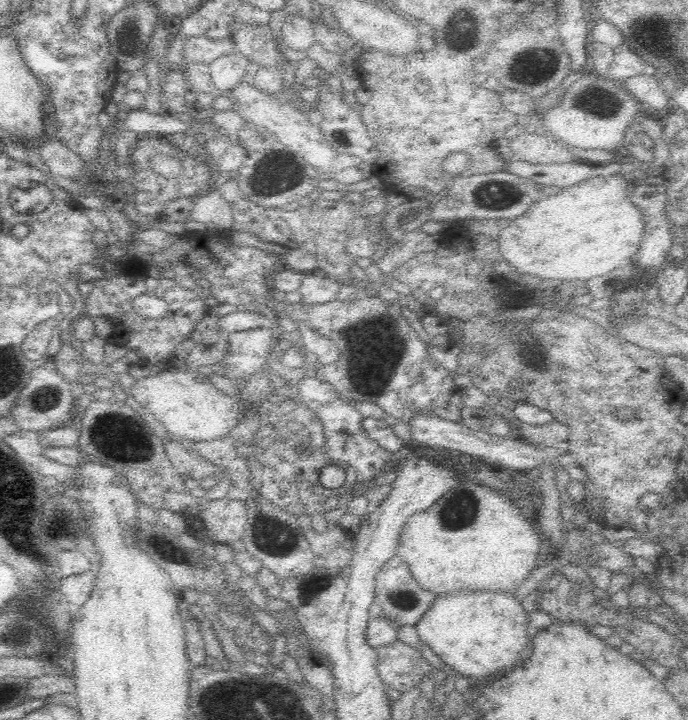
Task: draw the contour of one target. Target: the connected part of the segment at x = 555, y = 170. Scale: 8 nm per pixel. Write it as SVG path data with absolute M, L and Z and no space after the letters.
M506 159L506 171L532 180L540 188L558 186L568 188L589 180L592 164L578 164L577 161L554 164L532 164L526 161Z

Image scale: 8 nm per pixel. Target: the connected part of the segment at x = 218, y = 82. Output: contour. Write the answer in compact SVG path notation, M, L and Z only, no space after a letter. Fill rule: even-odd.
M238 52L213 61L207 66L212 83L222 96L230 96L233 88L244 81L251 61Z

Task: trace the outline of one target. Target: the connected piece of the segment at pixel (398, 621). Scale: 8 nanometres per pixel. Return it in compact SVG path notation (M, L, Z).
M397 557L385 562L375 578L375 609L381 615L392 619L395 625L415 626L432 606L436 596L437 594L420 588L411 575L409 566Z

